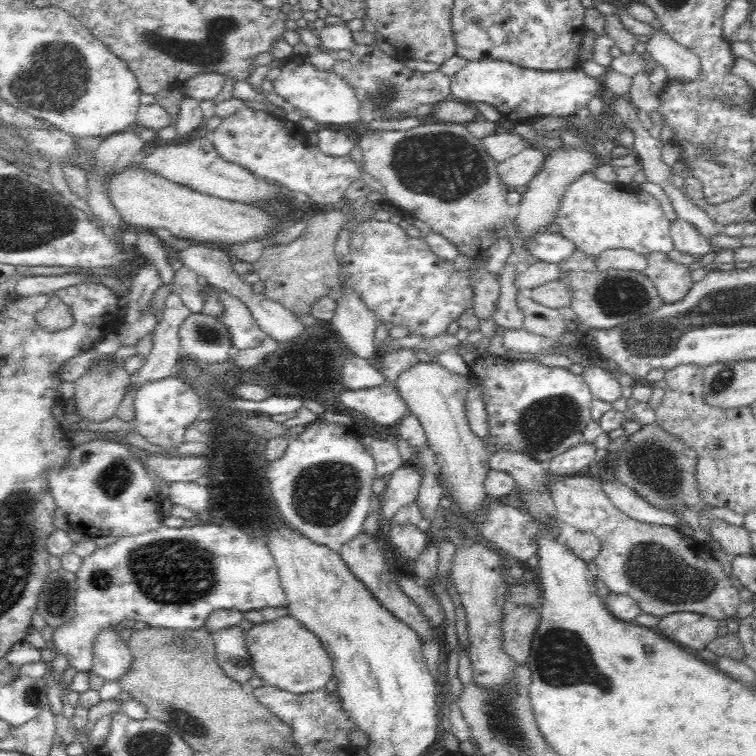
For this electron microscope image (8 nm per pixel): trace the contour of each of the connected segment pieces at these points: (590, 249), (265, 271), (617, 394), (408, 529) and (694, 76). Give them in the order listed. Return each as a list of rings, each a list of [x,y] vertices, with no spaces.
[[[592,172],[582,174],[565,188],[553,222],[558,224],[559,233],[564,238],[571,240],[576,249],[580,249],[584,254],[594,257],[602,254],[603,250],[611,248],[628,248],[644,256],[654,251],[667,253],[674,250],[674,241],[669,233],[671,221],[664,215],[657,199],[646,193],[646,191],[639,188],[635,189],[630,184],[600,181]]]
[[[339,208],[313,214],[307,220],[301,235],[287,244],[266,247],[260,258],[252,263],[253,272],[263,284],[263,295],[279,303],[294,315],[311,316],[312,307],[322,296],[339,286],[341,261],[337,259],[334,245],[338,233],[345,226],[344,213]]]
[[[591,365],[583,368],[582,376],[594,399],[612,404],[621,397],[620,380],[616,379],[610,371]]]
[[[389,523],[389,526],[389,536],[396,554],[410,562],[415,561],[428,543],[428,531],[422,531],[413,524]]]
[[[662,29],[649,37],[645,54],[666,69],[669,80],[692,82],[700,79],[701,60],[692,49],[678,44]]]

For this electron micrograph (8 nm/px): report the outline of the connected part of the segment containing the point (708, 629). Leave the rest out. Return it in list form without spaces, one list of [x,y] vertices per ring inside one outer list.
[[[692,611],[673,612],[661,618],[658,630],[660,630],[660,634],[668,636],[670,640],[674,640],[678,644],[695,649],[706,649],[706,645],[717,637],[718,621]]]

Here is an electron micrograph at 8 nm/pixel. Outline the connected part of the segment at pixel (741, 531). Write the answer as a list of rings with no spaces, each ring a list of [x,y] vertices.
[[[714,520],[710,524],[709,534],[712,542],[718,543],[718,546],[732,556],[748,556],[752,552],[752,543],[750,542],[750,531],[743,526],[729,525],[722,520]]]

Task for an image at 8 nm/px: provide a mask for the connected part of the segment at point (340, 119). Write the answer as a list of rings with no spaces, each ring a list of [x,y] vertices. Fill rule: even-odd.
[[[307,60],[301,64],[281,65],[280,75],[273,81],[273,92],[299,110],[304,116],[322,124],[352,124],[361,120],[360,95],[333,70],[316,70]]]

